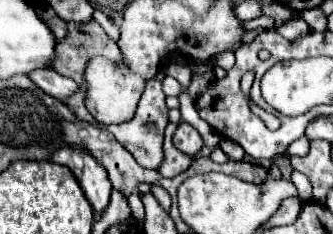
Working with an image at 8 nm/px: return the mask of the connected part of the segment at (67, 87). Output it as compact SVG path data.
M47 68L43 72L33 72L33 76L29 76L29 78L33 78L33 82L43 92L47 92L49 96L53 96L53 98L57 98L61 102L79 92L79 84L75 80L61 76L59 72L55 72L51 68Z

